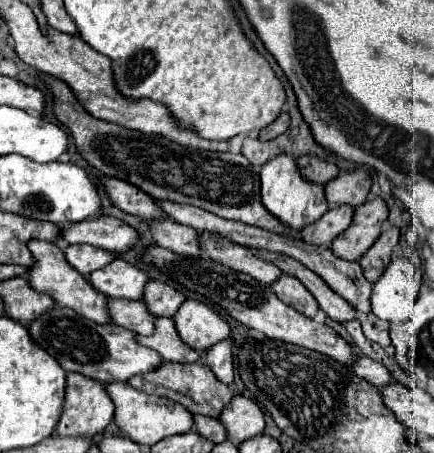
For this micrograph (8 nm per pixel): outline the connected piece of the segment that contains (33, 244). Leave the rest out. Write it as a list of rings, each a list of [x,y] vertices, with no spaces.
[[[29,240],[27,248],[31,250],[35,264],[29,268],[29,286],[33,286],[33,290],[41,292],[41,294],[49,294],[57,304],[61,306],[69,306],[71,310],[75,310],[77,314],[81,314],[83,318],[89,318],[93,322],[101,322],[107,324],[109,322],[109,312],[105,310],[105,302],[107,296],[97,294],[97,290],[93,290],[93,286],[87,284],[85,276],[81,276],[75,268],[71,268],[63,256],[63,250],[57,248],[57,244],[53,242],[43,242],[43,240]]]

